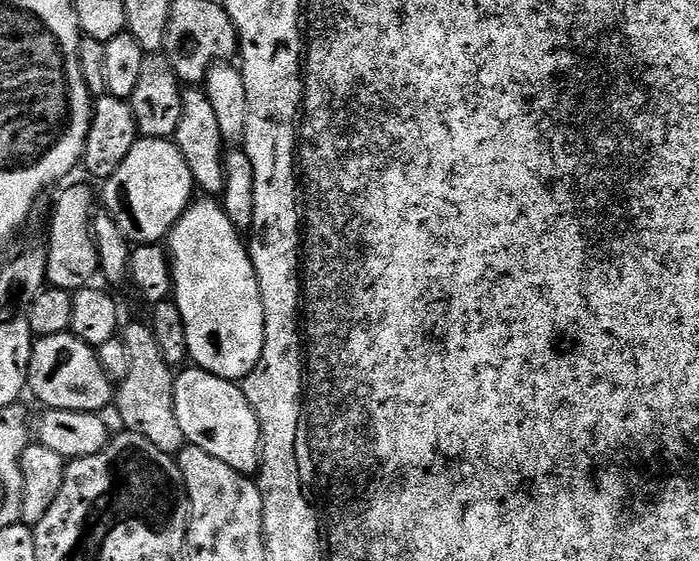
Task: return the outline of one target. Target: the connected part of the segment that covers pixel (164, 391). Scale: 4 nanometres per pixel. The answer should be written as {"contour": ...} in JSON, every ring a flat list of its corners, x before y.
{"contour":[[147,323,128,324,122,328,122,339,126,342,126,350,130,350,130,374,119,381,114,392,114,403,120,411,119,423,127,431,142,434,146,442,158,446,158,450,169,454,179,453,186,441,182,434,182,426,178,426,178,414,174,410,174,368,162,358,162,350,158,350,158,342,154,342,154,334]]}

